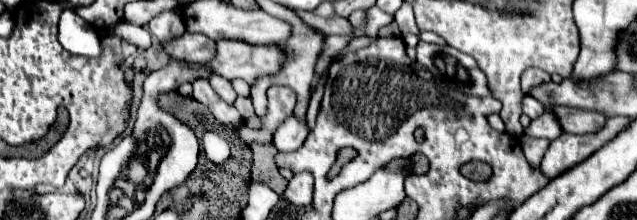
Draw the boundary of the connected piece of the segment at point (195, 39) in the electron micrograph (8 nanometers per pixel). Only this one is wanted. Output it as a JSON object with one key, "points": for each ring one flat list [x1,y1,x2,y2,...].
{"points":[[184,33,176,41,164,43,164,51,176,59,186,59,186,61,194,61,194,63,208,63,210,59,216,57,216,43,204,35]]}

